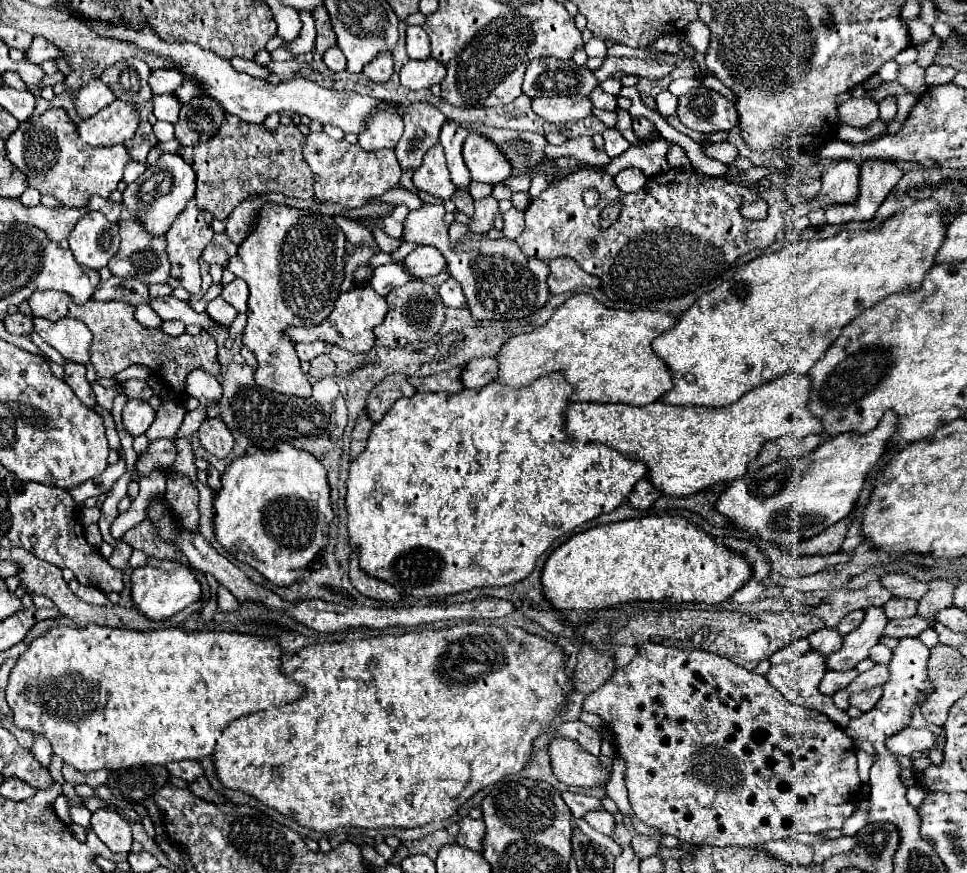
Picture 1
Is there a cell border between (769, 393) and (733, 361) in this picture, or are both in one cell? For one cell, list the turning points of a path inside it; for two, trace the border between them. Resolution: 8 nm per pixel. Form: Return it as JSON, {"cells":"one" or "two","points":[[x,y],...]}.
{"cells":"two","points":[[701,406],[729,406],[739,401],[749,391],[769,381],[773,381],[773,379],[777,379],[777,377],[781,377],[785,373],[808,374]]}

